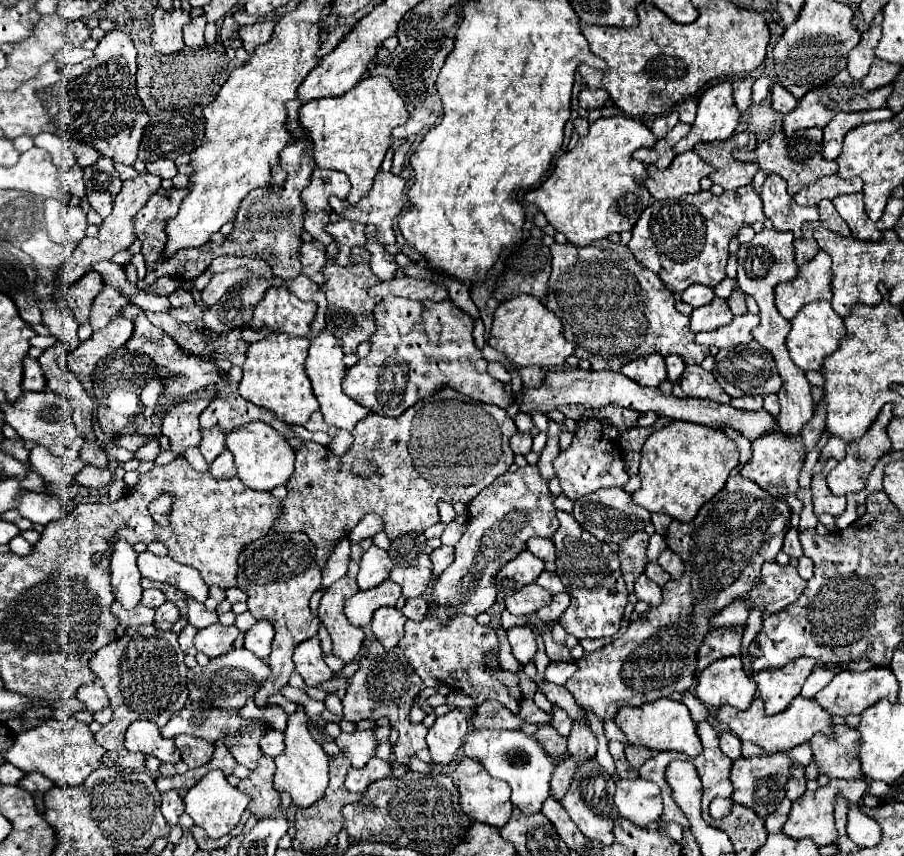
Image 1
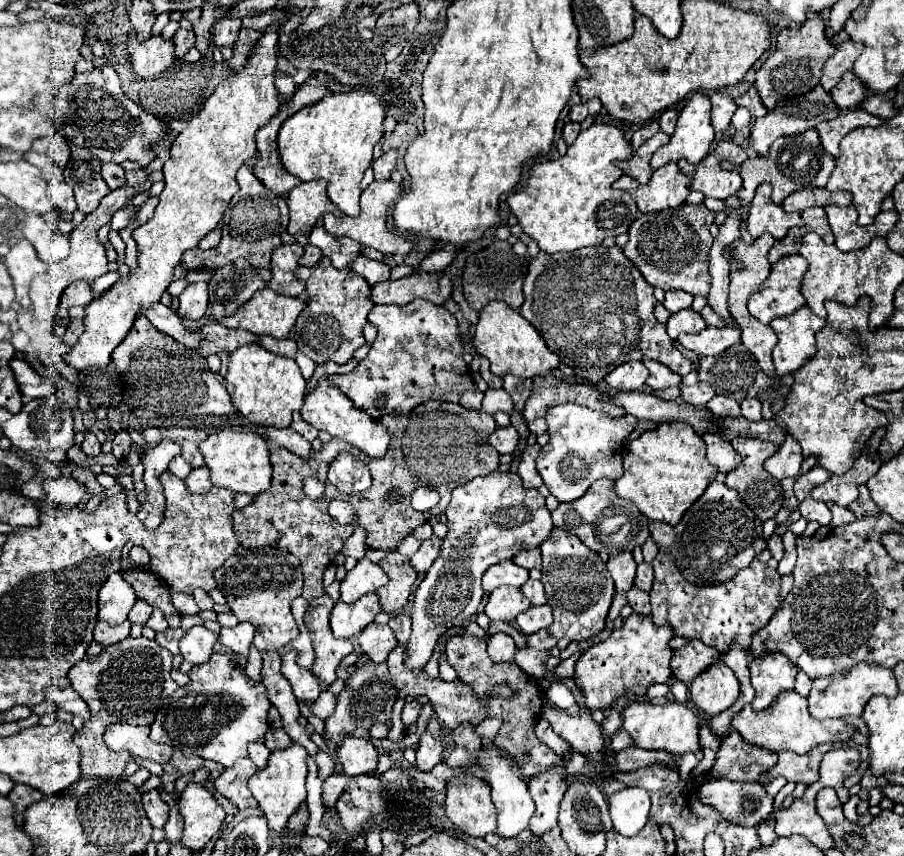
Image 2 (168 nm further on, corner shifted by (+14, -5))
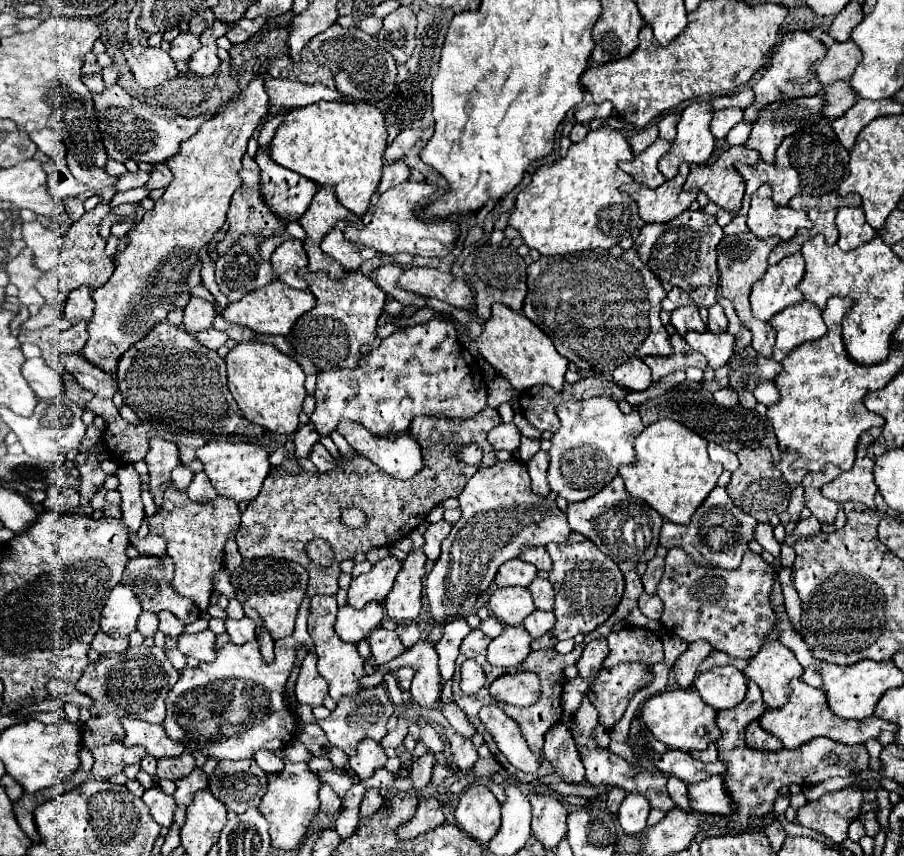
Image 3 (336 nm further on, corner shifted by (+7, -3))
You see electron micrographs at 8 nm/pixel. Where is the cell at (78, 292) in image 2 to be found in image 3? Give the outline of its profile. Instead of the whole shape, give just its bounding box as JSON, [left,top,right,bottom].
[63,286,93,324]

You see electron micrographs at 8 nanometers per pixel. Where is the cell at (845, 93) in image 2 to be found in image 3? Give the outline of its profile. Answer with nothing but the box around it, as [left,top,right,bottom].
[823,80,855,120]

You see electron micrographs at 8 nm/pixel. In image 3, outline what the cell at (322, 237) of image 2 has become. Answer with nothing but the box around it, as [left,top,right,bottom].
[321,228,375,272]

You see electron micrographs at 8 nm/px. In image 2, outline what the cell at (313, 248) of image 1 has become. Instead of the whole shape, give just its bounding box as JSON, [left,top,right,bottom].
[270,244,304,296]

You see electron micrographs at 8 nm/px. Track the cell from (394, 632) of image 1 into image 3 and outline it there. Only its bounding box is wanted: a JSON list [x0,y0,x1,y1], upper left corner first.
[369,628,405,664]

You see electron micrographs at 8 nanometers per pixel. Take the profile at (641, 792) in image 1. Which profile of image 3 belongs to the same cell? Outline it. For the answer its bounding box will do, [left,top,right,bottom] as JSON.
[617,794,649,834]

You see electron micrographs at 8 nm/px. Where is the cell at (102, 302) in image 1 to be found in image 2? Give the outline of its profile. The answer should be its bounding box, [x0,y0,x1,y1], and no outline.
[64,306,86,346]

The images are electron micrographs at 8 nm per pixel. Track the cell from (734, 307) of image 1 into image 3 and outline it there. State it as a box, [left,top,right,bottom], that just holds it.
[707,304,727,332]

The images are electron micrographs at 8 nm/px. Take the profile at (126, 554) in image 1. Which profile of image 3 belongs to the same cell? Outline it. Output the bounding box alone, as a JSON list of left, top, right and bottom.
[99,584,141,638]

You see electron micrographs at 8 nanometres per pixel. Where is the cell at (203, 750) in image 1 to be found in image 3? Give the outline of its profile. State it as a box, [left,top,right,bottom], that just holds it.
[157,752,195,780]

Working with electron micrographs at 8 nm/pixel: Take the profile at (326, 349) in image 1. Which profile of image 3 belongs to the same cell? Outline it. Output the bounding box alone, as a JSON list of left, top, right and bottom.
[337,420,423,480]

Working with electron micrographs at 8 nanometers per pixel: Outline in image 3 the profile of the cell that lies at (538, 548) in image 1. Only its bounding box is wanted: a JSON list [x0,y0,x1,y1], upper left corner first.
[519,546,551,572]

